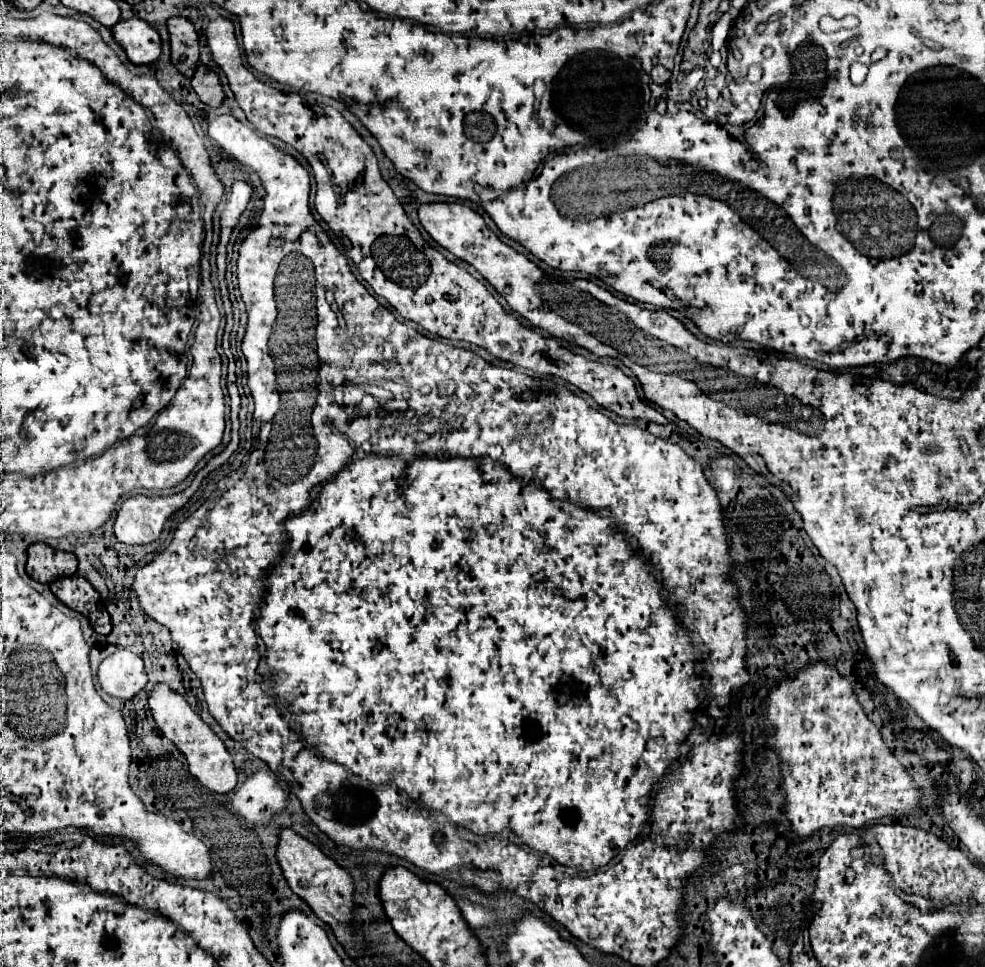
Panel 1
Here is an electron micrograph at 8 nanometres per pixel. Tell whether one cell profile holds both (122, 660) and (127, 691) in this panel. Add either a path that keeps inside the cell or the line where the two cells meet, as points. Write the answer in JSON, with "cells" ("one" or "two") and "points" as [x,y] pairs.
{"cells":"one","points":[[121,676]]}

